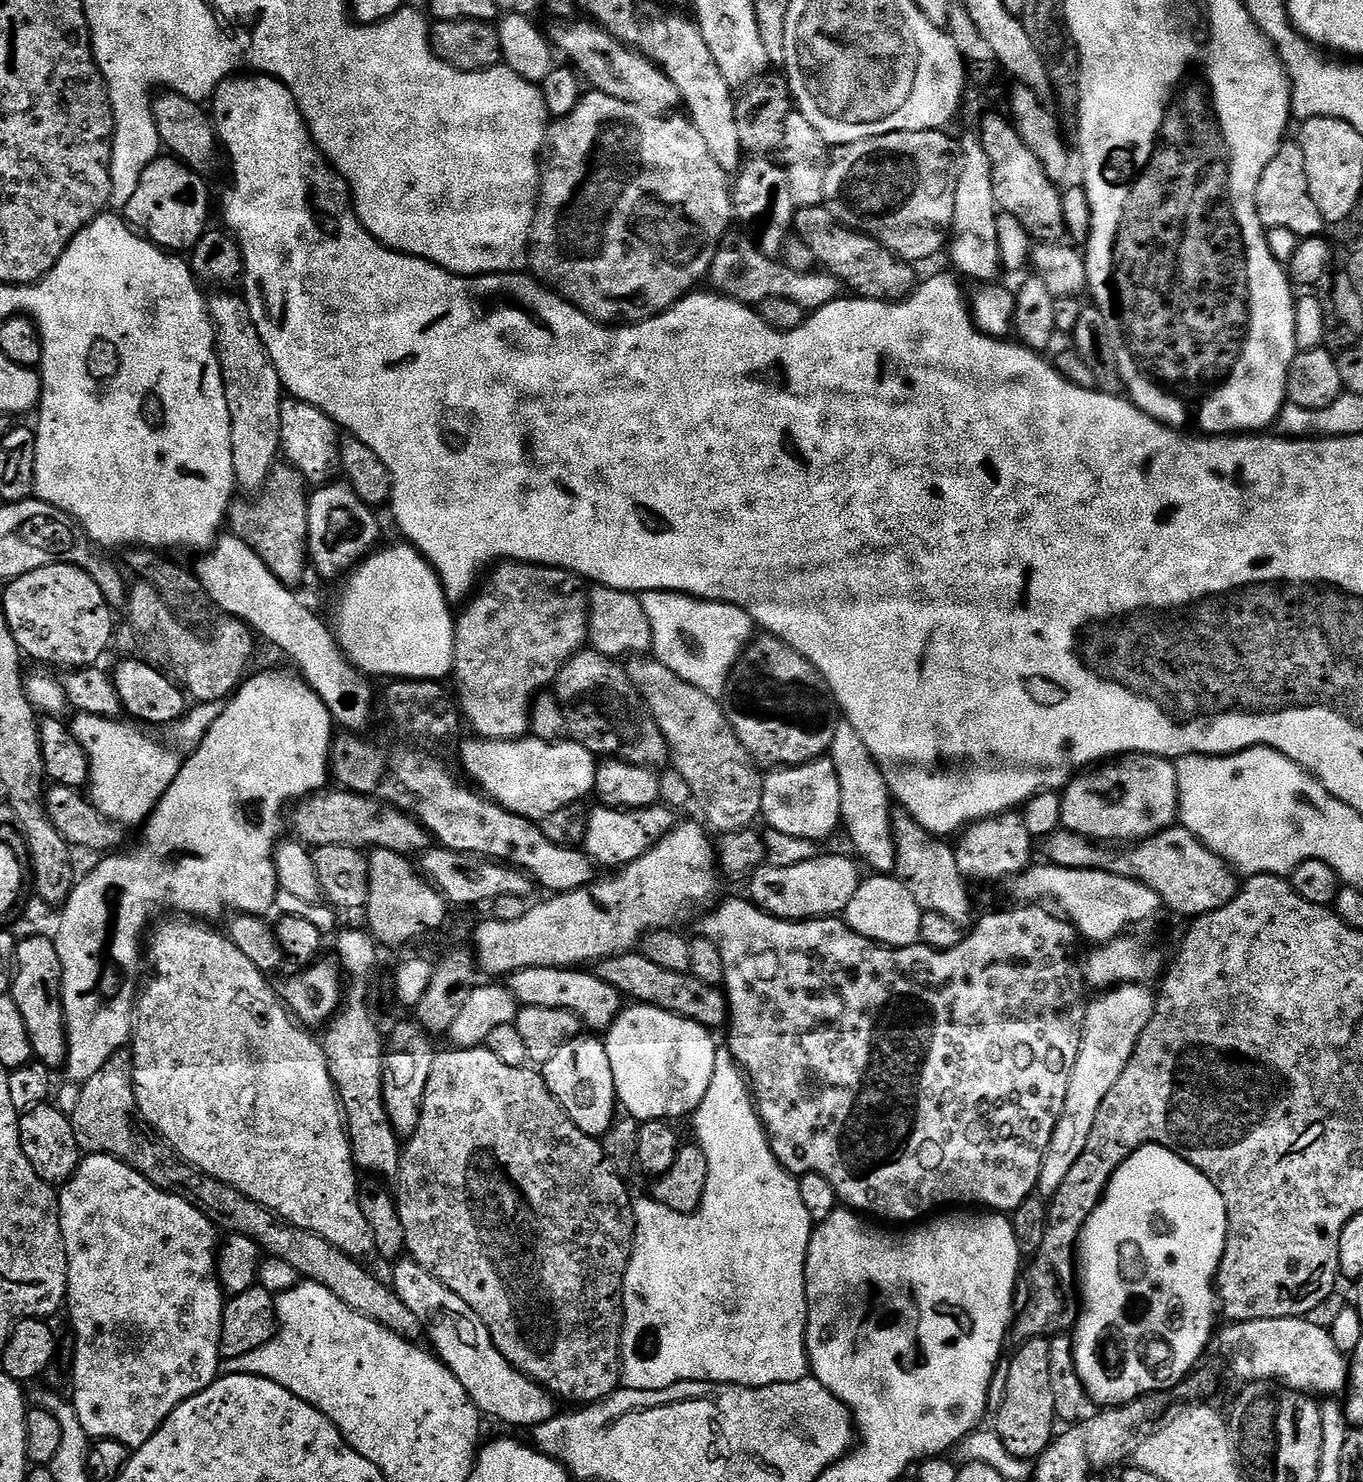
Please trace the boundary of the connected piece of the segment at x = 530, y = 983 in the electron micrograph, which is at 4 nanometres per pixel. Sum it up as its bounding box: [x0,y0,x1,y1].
[506,968,622,1034]

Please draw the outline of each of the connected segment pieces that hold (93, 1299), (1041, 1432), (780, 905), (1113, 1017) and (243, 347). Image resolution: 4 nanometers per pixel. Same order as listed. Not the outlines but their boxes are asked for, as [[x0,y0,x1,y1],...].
[[59,1154,226,1450],[994,1340,1058,1461],[750,854,862,920],[1039,982,1157,1198],[208,290,281,494]]

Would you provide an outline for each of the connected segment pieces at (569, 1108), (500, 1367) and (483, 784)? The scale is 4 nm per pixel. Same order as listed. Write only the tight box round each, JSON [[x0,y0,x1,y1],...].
[[542,1034,618,1138],[390,1258,558,1430],[460,738,598,820]]

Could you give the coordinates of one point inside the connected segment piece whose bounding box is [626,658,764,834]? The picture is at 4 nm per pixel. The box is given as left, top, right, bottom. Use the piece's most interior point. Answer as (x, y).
(725, 780)

